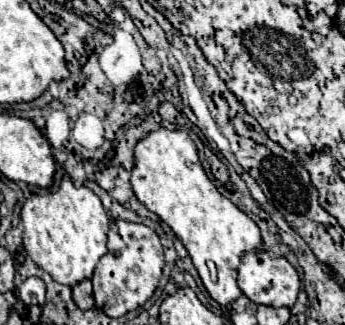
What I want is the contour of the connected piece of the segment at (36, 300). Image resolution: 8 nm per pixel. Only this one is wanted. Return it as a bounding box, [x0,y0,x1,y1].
[18,276,46,306]

